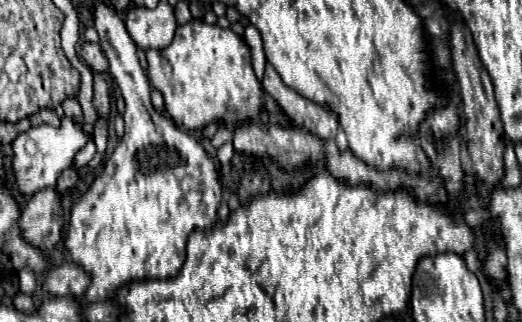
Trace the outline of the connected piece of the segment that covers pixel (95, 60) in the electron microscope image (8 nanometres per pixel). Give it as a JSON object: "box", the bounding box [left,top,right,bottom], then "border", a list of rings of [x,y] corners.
{"box":[82,43,108,73],"border":[[[84,43],[82,45],[82,59],[90,65],[94,73],[108,71],[108,59],[100,47],[100,43]]]}

